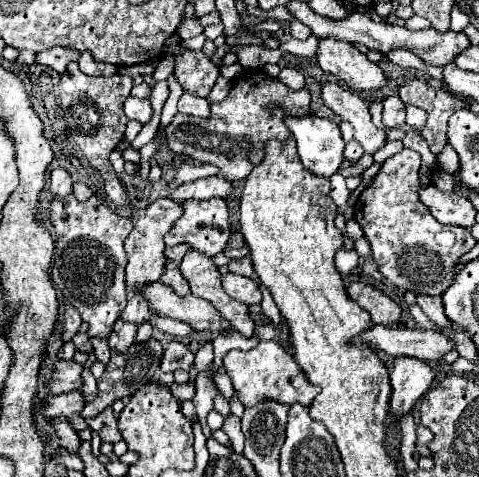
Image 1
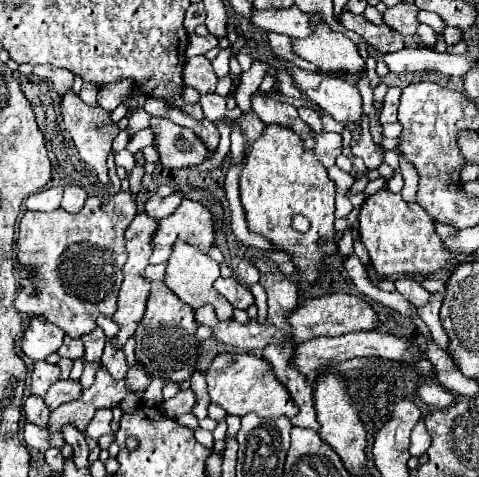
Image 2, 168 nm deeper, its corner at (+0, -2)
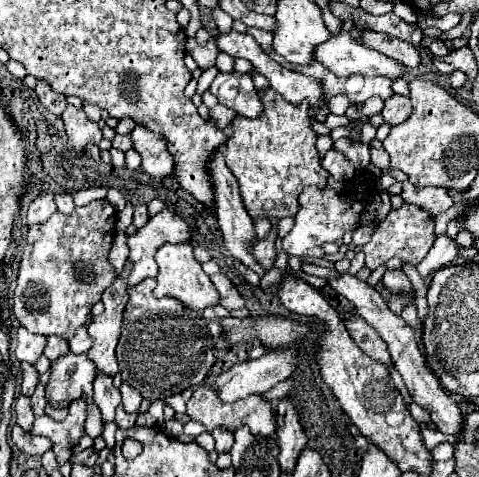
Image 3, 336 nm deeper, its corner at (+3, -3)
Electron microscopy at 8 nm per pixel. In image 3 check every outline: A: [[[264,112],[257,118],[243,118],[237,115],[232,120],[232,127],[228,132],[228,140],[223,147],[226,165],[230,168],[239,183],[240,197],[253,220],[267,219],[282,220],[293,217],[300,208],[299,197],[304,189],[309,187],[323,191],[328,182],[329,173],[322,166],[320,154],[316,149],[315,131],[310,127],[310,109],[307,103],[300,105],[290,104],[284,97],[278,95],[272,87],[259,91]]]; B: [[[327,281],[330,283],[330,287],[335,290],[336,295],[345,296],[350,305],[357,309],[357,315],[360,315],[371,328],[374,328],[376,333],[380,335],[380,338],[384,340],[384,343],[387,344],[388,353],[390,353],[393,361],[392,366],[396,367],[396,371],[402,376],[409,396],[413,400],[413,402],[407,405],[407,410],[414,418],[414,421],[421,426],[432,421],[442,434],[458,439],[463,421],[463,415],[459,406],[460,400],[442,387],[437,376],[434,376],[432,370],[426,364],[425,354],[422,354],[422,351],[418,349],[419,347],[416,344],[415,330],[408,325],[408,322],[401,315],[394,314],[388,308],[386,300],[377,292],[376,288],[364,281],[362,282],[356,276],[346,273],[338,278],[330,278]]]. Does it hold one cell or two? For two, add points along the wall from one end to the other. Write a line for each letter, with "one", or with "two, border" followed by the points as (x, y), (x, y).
A: one
B: two, border (413, 402), (415, 401), (421, 405), (427, 411), (431, 420)

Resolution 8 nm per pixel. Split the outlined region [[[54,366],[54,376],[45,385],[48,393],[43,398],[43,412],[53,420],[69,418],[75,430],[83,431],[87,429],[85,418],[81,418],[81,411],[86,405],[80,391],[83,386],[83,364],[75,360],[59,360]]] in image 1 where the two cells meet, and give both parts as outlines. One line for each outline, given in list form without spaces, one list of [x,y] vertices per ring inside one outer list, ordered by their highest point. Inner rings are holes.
[[[59,360],[54,366],[54,376],[45,385],[48,393],[61,395],[61,393],[72,392],[83,386],[83,364],[75,360]]]
[[[74,389],[72,392],[61,393],[61,395],[52,395],[47,393],[43,398],[44,414],[48,418],[69,418],[73,427],[78,432],[87,429],[85,418],[81,418],[81,411],[85,408],[86,400],[80,389]]]

